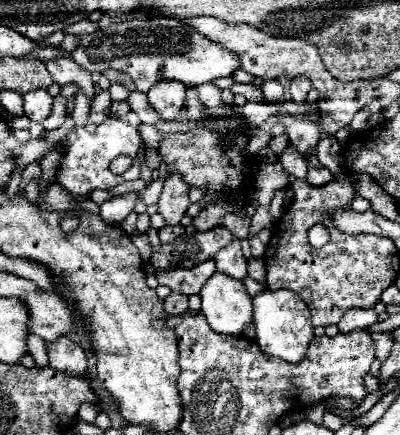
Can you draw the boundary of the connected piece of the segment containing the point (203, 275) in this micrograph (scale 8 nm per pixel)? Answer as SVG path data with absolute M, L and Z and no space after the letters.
M207 260L207 262L201 262L193 268L173 268L169 272L155 272L151 262L147 262L147 268L151 270L151 274L157 276L159 284L163 286L169 286L173 292L181 292L181 294L197 294L205 280L209 280L209 276L215 274L215 262L213 260Z

